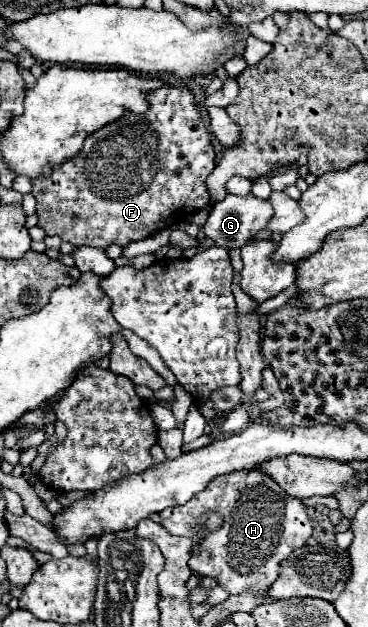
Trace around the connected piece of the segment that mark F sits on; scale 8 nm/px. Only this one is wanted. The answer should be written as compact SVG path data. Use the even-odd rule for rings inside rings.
M164 85L156 91L152 91L148 95L148 103L150 105L150 111L144 113L144 115L136 115L136 113L130 113L130 115L124 115L122 119L118 119L118 123L112 123L112 125L106 125L102 127L102 131L96 131L94 135L90 135L82 147L82 151L72 157L70 161L58 165L58 167L52 167L52 173L48 177L38 177L38 179L32 179L32 195L36 197L36 213L40 217L38 225L46 231L46 235L58 235L62 241L68 241L76 247L80 245L90 245L90 247L108 247L108 245L120 245L120 247L126 247L128 243L132 241L140 241L140 239L146 239L150 237L152 233L158 233L166 227L180 227L192 213L200 211L202 207L206 207L210 203L210 193L206 189L206 177L214 171L216 167L216 151L210 143L210 133L206 131L204 127L204 121L202 121L202 115L200 115L200 109L196 107L196 101L194 101L194 93L188 89L188 87L182 87L182 85Z

